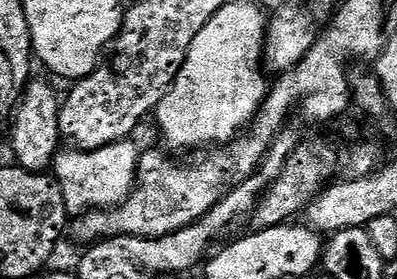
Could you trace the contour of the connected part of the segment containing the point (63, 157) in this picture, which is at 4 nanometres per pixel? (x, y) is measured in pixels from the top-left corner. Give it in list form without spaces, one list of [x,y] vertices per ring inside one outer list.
[[[135,141],[105,145],[96,151],[60,150],[55,156],[53,174],[61,185],[68,216],[78,217],[88,211],[117,207],[130,197],[135,177],[139,174],[141,154],[141,147],[131,142]]]

